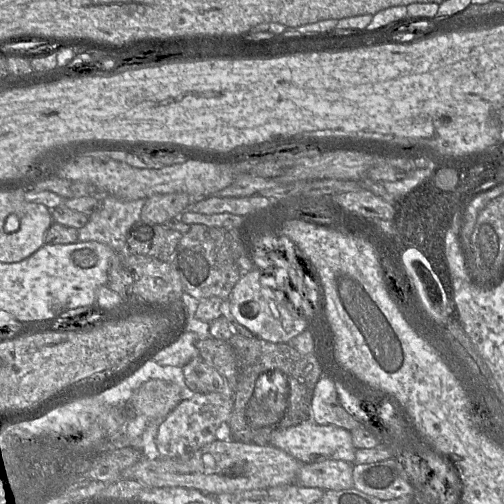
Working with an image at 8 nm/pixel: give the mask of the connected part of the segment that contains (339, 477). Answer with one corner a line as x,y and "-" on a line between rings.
342,460
301,464
293,484
321,488
324,491
353,488
353,466
353,463

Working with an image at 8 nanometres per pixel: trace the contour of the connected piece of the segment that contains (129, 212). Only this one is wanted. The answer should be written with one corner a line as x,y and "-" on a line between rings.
101,195
101,208
89,216
86,225
78,229
78,242
96,241
111,247
119,256
130,254
127,233
140,221
146,199
120,200

